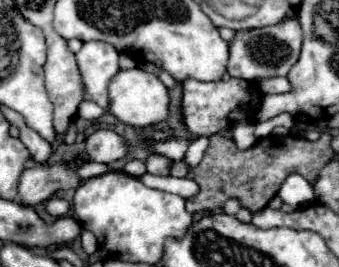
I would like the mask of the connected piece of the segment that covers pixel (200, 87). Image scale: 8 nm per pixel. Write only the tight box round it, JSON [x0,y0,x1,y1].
[182,77,262,137]

